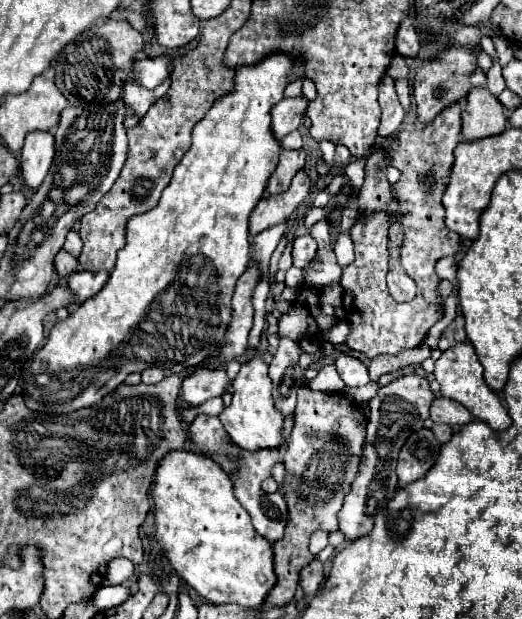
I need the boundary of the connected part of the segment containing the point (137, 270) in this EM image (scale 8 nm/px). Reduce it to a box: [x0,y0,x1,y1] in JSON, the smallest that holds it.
[23,51,295,411]

